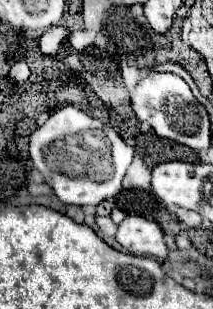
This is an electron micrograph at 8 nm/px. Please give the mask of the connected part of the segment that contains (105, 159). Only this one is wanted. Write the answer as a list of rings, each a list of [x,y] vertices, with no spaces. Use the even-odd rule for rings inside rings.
[[[63,107],[49,117],[49,123],[35,129],[29,141],[29,157],[45,183],[65,205],[99,205],[121,191],[121,181],[133,159],[133,147],[101,119],[77,107]],[[67,109],[67,123],[61,113]]]

